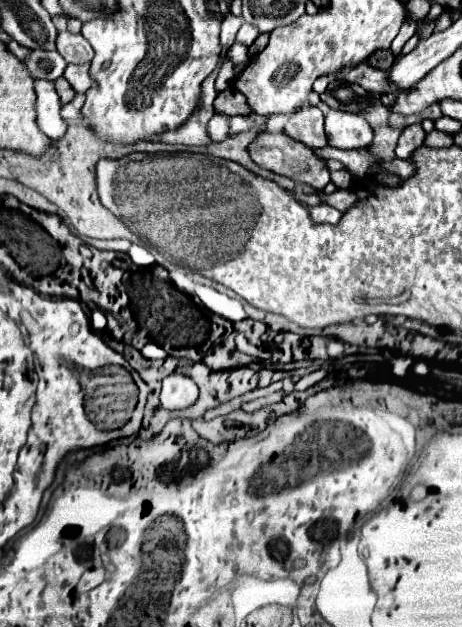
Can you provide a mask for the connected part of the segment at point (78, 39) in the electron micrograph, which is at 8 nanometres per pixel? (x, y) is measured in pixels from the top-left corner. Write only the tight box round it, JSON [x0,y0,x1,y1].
[56,31,92,63]

